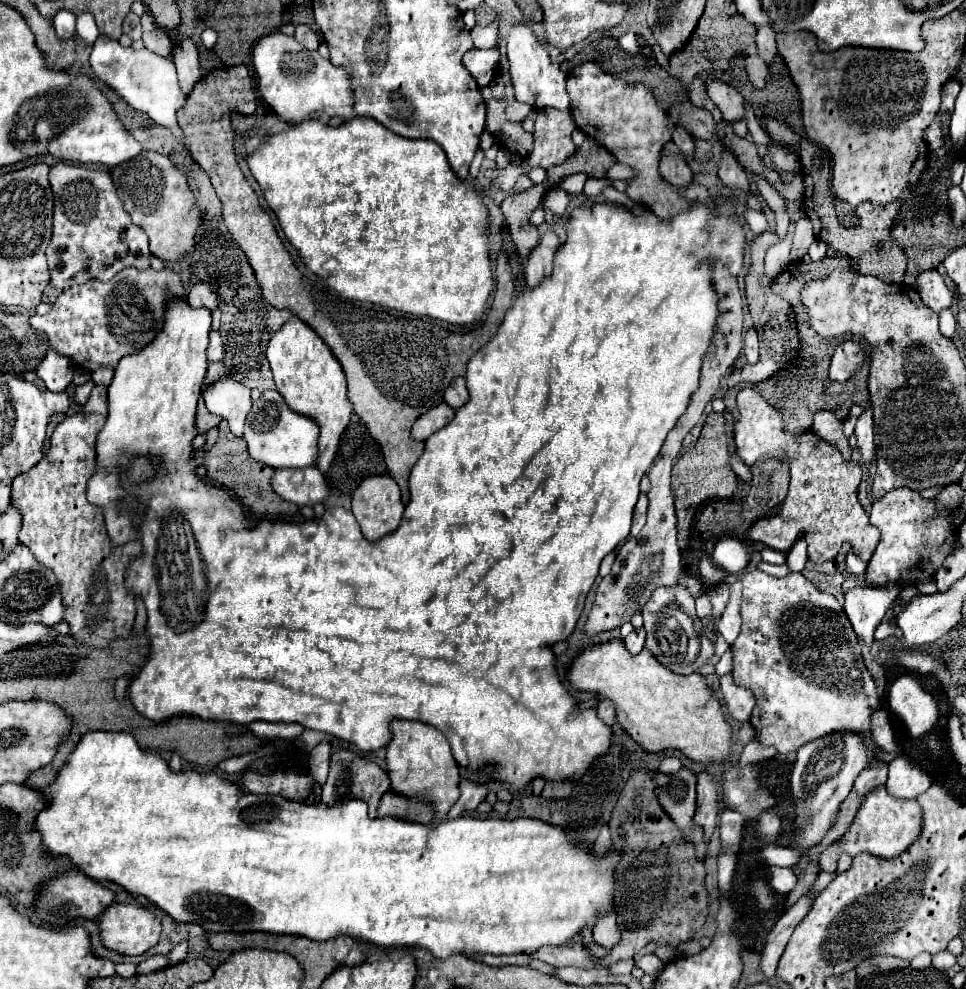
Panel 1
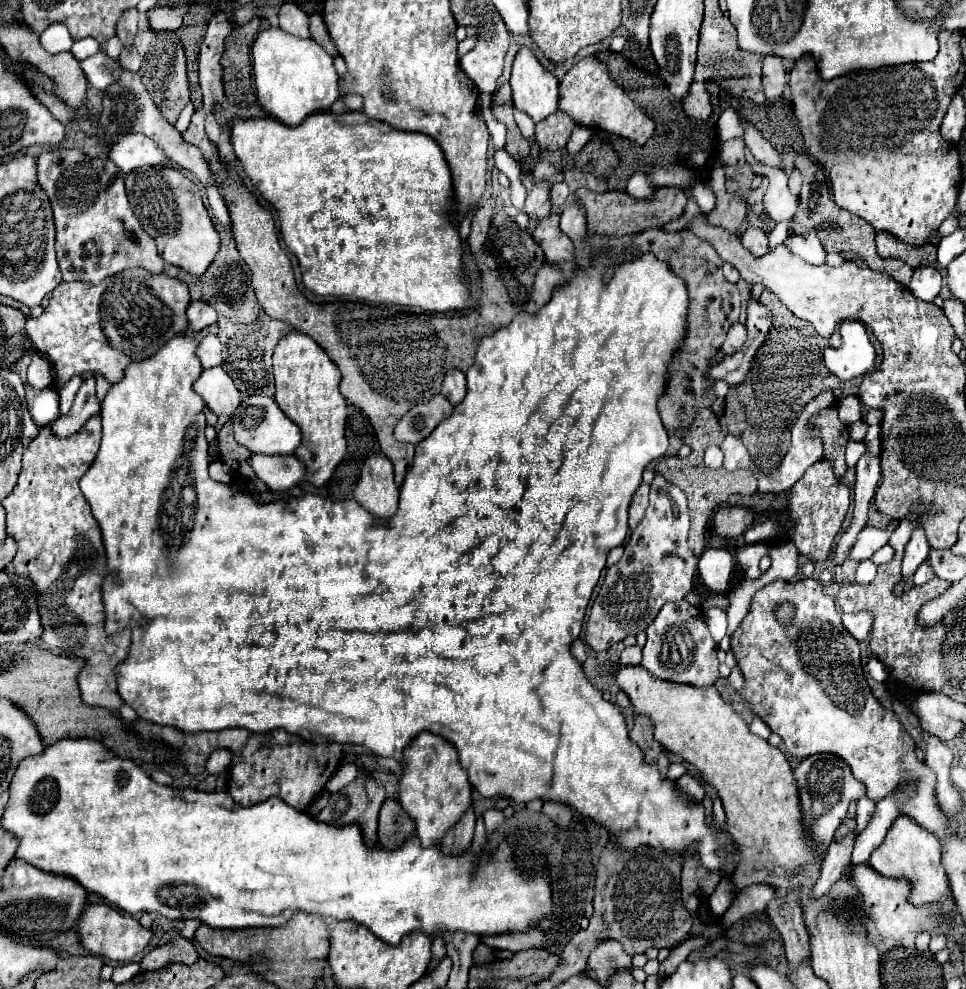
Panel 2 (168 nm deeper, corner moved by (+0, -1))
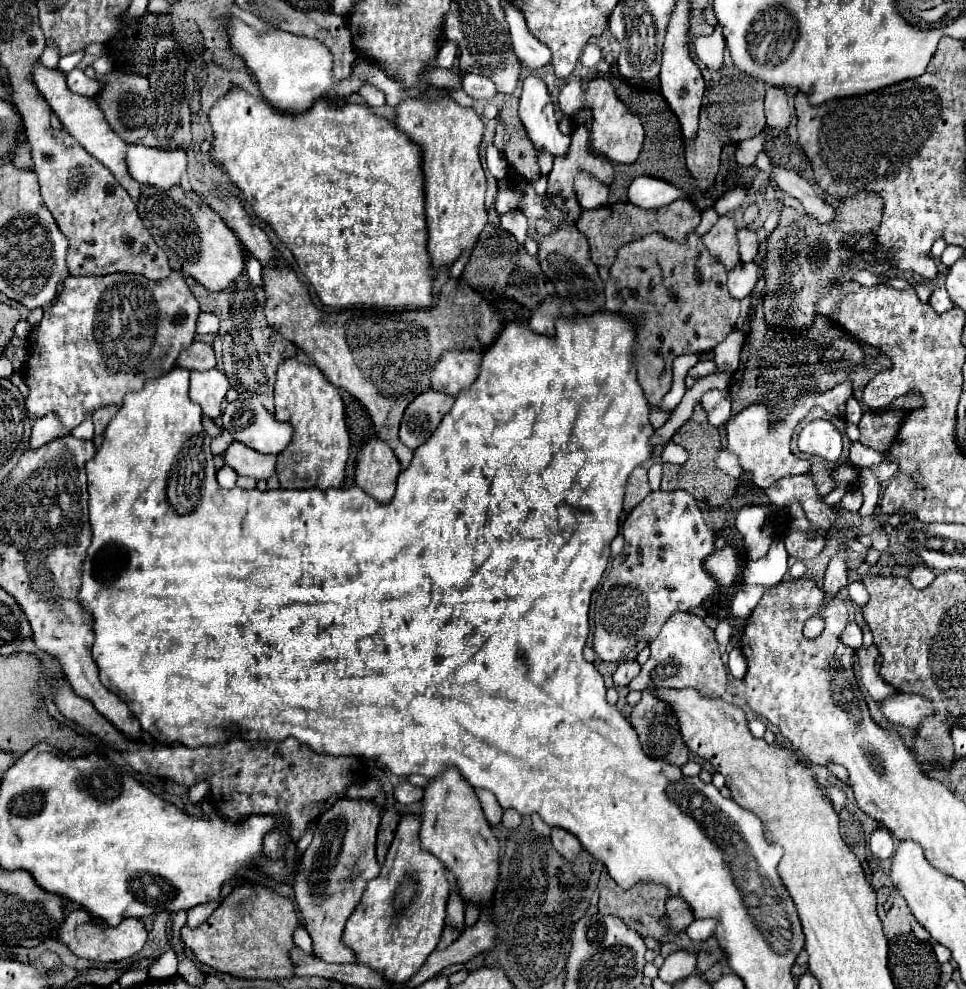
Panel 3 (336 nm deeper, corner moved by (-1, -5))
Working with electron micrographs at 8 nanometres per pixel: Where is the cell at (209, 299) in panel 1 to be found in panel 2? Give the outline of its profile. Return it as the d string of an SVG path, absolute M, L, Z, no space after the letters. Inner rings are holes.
M192 301L190 303L190 307L188 307L188 321L190 321L190 327L194 331L202 331L204 327L216 323L216 319L218 319L218 315L216 315L216 311L210 305L200 303L200 301Z

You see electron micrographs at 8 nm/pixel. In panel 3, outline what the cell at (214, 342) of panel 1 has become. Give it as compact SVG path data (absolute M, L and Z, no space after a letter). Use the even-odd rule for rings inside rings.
M195 341L193 345L189 345L177 359L179 367L185 367L189 371L207 371L213 369L217 365L215 361L215 353L213 347L207 343L199 343Z

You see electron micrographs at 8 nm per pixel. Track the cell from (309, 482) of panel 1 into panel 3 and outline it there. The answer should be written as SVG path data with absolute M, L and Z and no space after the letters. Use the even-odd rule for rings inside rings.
M233 441L227 451L223 453L225 463L237 471L237 475L247 475L257 481L267 481L275 475L277 467L277 455L263 455L257 453L237 441Z

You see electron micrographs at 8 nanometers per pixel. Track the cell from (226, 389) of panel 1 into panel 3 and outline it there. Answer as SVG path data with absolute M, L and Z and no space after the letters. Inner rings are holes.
M211 369L211 371L193 371L191 373L191 401L199 403L203 409L203 415L217 419L221 415L221 403L229 391L229 379L223 371Z

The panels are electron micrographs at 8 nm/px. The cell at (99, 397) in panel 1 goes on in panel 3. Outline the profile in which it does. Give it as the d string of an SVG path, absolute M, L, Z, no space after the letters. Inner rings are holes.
M49 413L41 419L35 421L33 425L33 433L31 433L31 441L29 441L29 447L37 449L57 437L63 437L63 435L69 435L71 431L69 429L61 429L61 421L57 421L57 415L55 413Z

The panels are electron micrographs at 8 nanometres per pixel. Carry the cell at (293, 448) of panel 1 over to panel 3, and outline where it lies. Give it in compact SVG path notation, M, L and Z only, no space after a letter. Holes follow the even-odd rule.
M237 399L227 405L221 419L235 441L259 453L281 453L293 439L293 427L277 421L261 403Z

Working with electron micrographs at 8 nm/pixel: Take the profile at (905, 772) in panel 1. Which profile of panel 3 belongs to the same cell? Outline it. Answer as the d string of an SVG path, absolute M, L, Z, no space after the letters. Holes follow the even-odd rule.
M879 825L869 839L869 849L873 853L873 857L877 859L889 859L895 851L895 839L889 833L889 829L885 829L883 825Z

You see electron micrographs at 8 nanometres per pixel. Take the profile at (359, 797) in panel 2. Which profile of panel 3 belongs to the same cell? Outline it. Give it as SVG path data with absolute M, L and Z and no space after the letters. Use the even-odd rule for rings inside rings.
M341 799L319 817L315 837L301 859L301 873L295 879L295 901L305 929L313 939L315 957L327 963L355 963L355 955L341 943L345 921L361 901L365 885L379 875L375 859L375 837L381 821L381 807L367 799Z

